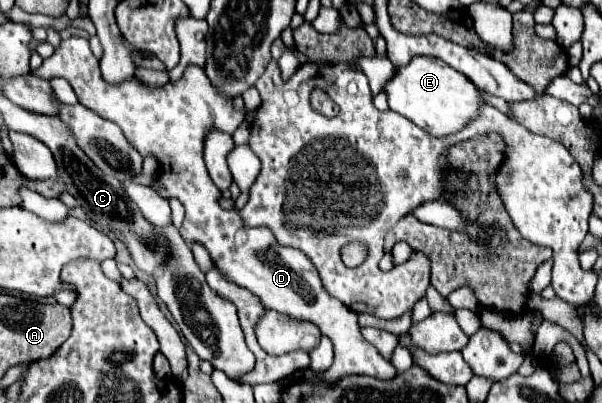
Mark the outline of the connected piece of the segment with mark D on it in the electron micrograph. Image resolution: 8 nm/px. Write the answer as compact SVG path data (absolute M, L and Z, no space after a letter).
M71 37L61 41L55 53L45 59L43 65L33 73L41 79L67 79L81 105L95 111L103 119L115 121L141 157L157 159L157 195L167 201L175 197L185 207L181 237L189 243L201 243L229 281L251 291L267 309L279 311L293 319L315 323L321 333L333 341L335 361L325 373L295 373L295 377L305 377L311 381L337 381L343 375L357 373L387 381L399 375L399 371L387 359L383 359L371 343L363 339L359 333L357 313L345 307L339 299L325 295L317 269L313 263L309 263L305 253L279 245L267 227L243 225L239 213L225 211L219 205L221 191L211 181L203 159L205 137L211 131L233 135L245 121L245 109L237 111L233 107L233 99L221 95L221 91L211 85L201 67L187 67L179 81L155 87L155 93L147 93L147 85L143 85L137 77L125 79L121 83L107 83L101 77L99 61L91 53L89 41L83 37Z

